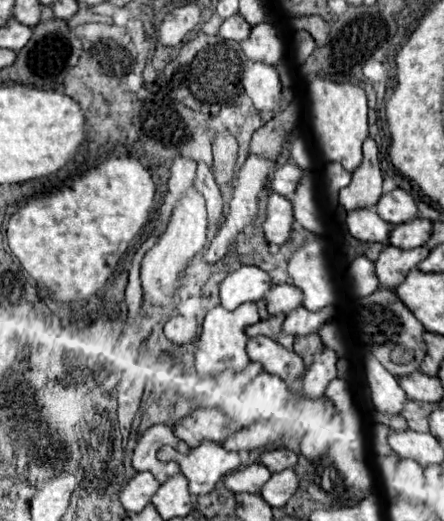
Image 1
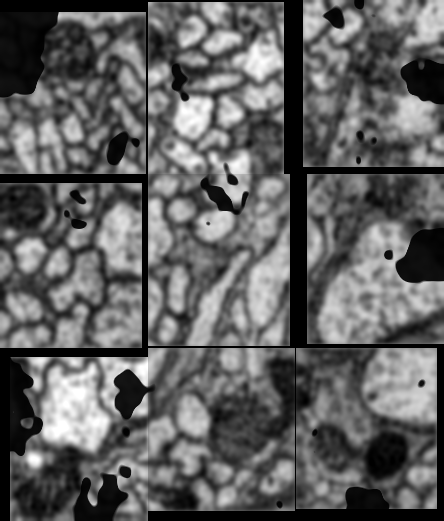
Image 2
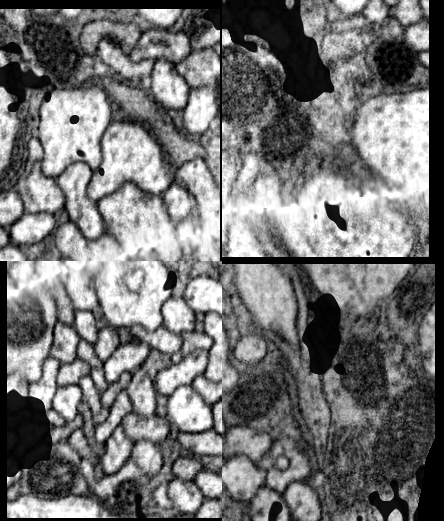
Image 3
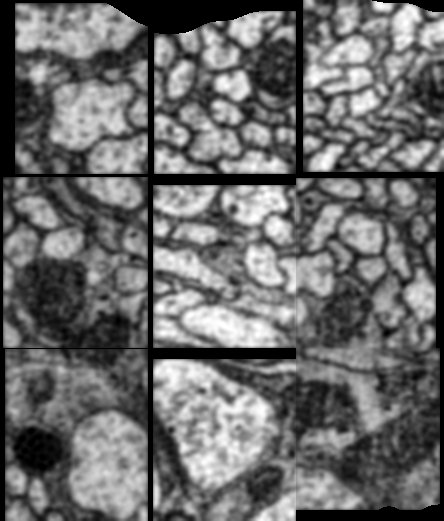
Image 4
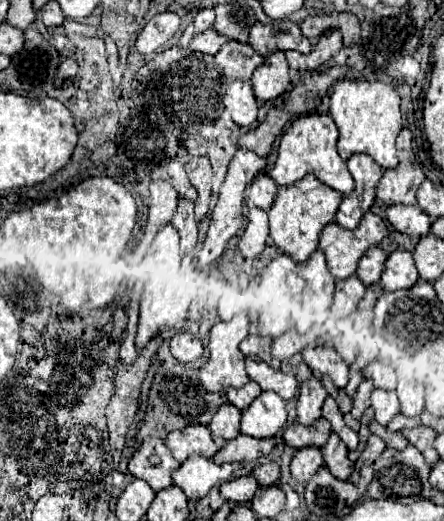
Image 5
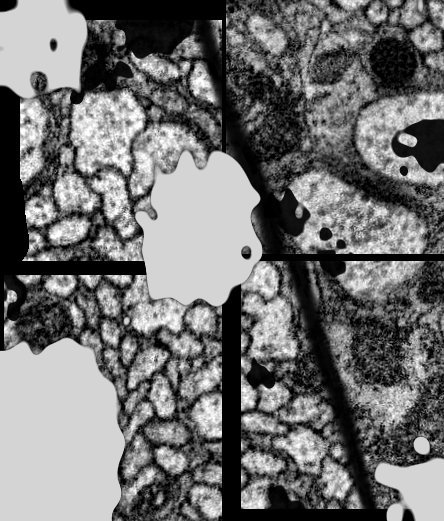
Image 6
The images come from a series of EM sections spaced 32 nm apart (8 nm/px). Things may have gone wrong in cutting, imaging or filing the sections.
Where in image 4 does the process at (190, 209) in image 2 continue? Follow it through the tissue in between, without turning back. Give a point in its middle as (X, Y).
(279, 228)

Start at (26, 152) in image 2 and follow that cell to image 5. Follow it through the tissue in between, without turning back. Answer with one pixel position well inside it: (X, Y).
(443, 398)

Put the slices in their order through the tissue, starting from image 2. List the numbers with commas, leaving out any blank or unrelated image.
2, 1, 6, 4, 3, 5

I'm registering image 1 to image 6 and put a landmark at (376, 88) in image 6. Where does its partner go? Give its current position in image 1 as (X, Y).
(64, 83)

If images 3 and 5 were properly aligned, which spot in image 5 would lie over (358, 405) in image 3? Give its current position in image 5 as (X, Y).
(78, 402)

